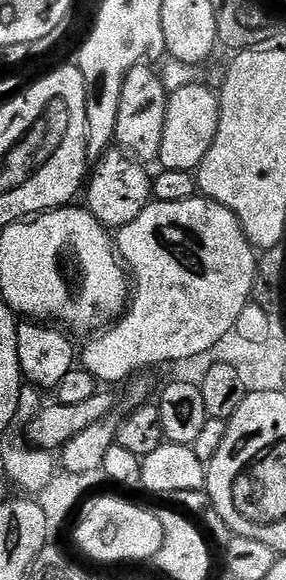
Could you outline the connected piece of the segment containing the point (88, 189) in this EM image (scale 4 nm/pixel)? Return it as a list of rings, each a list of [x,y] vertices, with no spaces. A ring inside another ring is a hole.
[[[118,148],[107,150],[93,163],[88,174],[88,181],[84,186],[84,198],[86,194],[87,203],[85,202],[85,205],[90,214],[96,216],[98,223],[107,228],[121,228],[132,224],[132,220],[136,220],[136,216],[140,216],[140,212],[144,212],[144,208],[152,201],[152,178],[149,173],[146,175],[146,170],[145,165],[139,164],[131,155]]]

